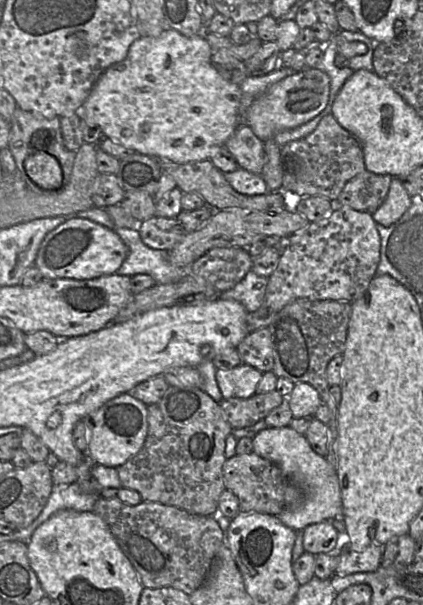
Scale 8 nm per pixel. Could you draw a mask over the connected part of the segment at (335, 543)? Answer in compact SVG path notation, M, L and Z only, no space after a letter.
M331 521L311 524L302 530L305 552L317 555L335 553L343 544L344 538L334 528Z

